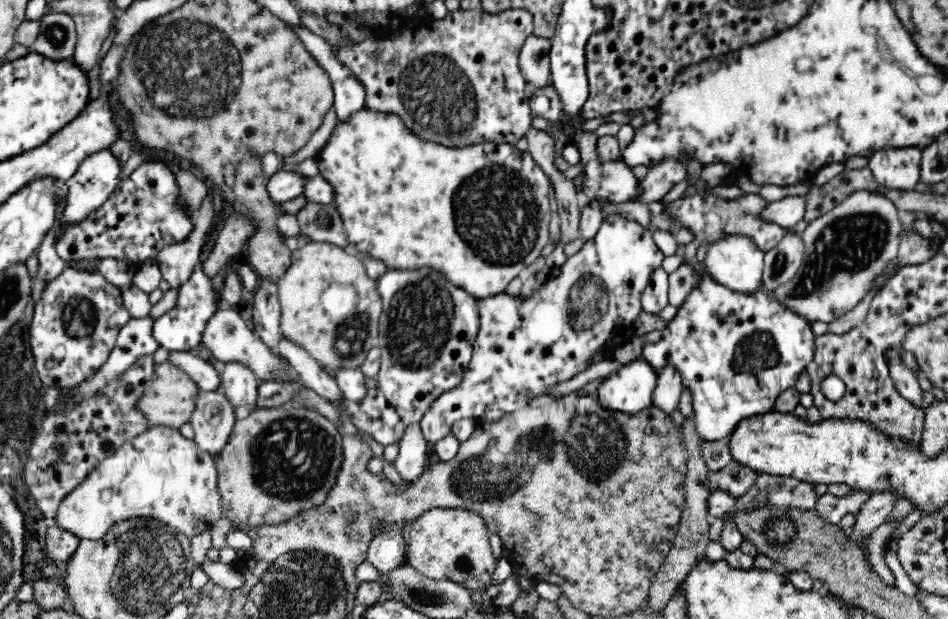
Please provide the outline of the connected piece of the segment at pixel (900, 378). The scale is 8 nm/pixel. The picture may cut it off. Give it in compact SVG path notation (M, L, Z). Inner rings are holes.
M886 349L885 361L887 362L888 371L890 371L890 377L892 377L896 390L906 400L910 401L912 406L921 408L923 390L915 374L902 363L900 351L898 349Z

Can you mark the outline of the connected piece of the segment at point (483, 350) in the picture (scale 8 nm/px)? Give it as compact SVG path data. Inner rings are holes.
M612 213L605 215L596 237L586 242L576 254L568 257L562 266L556 267L553 270L553 275L542 284L540 290L535 290L531 297L521 297L520 295L512 296L508 295L506 292L502 292L502 294L496 294L496 296L476 299L478 314L480 315L480 330L478 330L476 340L474 340L473 354L470 364L468 364L469 368L465 373L464 379L462 379L462 384L454 388L454 390L450 390L436 398L427 412L424 413L424 416L422 416L419 425L421 426L423 437L433 445L447 434L452 433L452 424L454 424L456 420L460 420L460 418L471 416L476 424L481 424L484 421L497 421L499 418L502 418L506 412L512 412L514 408L520 408L520 406L528 404L528 398L536 398L536 396L540 396L541 394L548 395L547 392L551 386L571 379L580 372L586 371L590 368L588 365L590 356L602 348L602 346L605 346L608 350L614 350L618 344L626 342L627 338L634 335L634 320L638 318L639 312L643 310L643 306L641 305L641 294L646 288L650 275L656 268L661 266L664 257L664 253L657 247L650 232L646 232L643 227L637 226L633 220L627 219L624 215Z

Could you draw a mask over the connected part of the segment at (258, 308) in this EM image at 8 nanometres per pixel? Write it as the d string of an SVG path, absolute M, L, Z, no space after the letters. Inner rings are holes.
M258 277L257 290L254 292L252 324L259 339L275 351L283 336L279 327L280 317L277 283Z

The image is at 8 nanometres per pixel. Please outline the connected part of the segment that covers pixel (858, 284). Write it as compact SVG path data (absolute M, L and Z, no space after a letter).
M870 190L852 192L826 214L808 223L808 227L802 233L805 254L802 264L790 282L781 284L773 290L774 297L782 305L790 308L790 311L808 319L811 323L830 324L830 321L852 310L857 302L866 296L872 282L880 276L884 266L895 260L902 232L902 224L896 215L896 207L888 197Z

